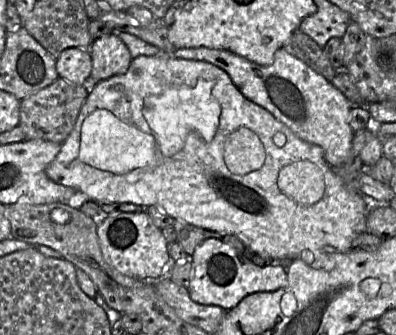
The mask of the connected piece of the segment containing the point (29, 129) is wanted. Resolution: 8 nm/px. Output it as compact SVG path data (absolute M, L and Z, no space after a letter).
M63 78L32 93L20 101L20 123L26 139L43 139L62 144L78 118L80 110L89 94L84 85L69 82Z

